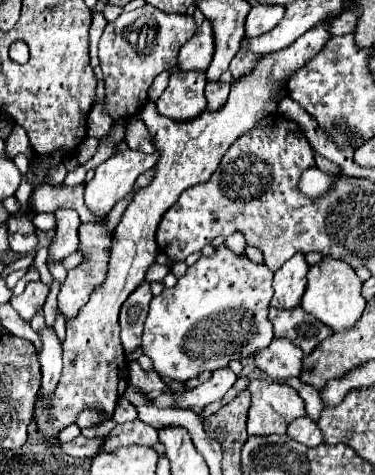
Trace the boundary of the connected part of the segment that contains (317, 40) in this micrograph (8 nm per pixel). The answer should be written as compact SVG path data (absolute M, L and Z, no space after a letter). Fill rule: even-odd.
M328 18L310 28L288 48L260 58L250 74L244 74L232 84L226 104L216 112L204 110L192 120L176 122L162 116L156 110L154 102L148 102L144 106L142 120L152 134L156 152L160 154L158 162L154 164L154 178L148 186L132 194L132 200L112 234L106 280L94 288L90 300L82 306L82 310L74 318L66 320L64 370L60 382L50 396L40 396L34 404L34 422L38 434L42 434L44 438L58 438L58 434L66 426L76 424L80 412L86 408L98 410L104 420L110 420L114 416L116 402L128 388L128 364L120 342L118 314L126 298L144 282L148 268L156 262L156 256L160 252L156 244L156 230L162 216L186 188L204 184L214 174L226 150L242 134L254 130L262 118L278 112L278 102L286 96L288 78L322 52L322 48L332 38L332 22L334 18Z

